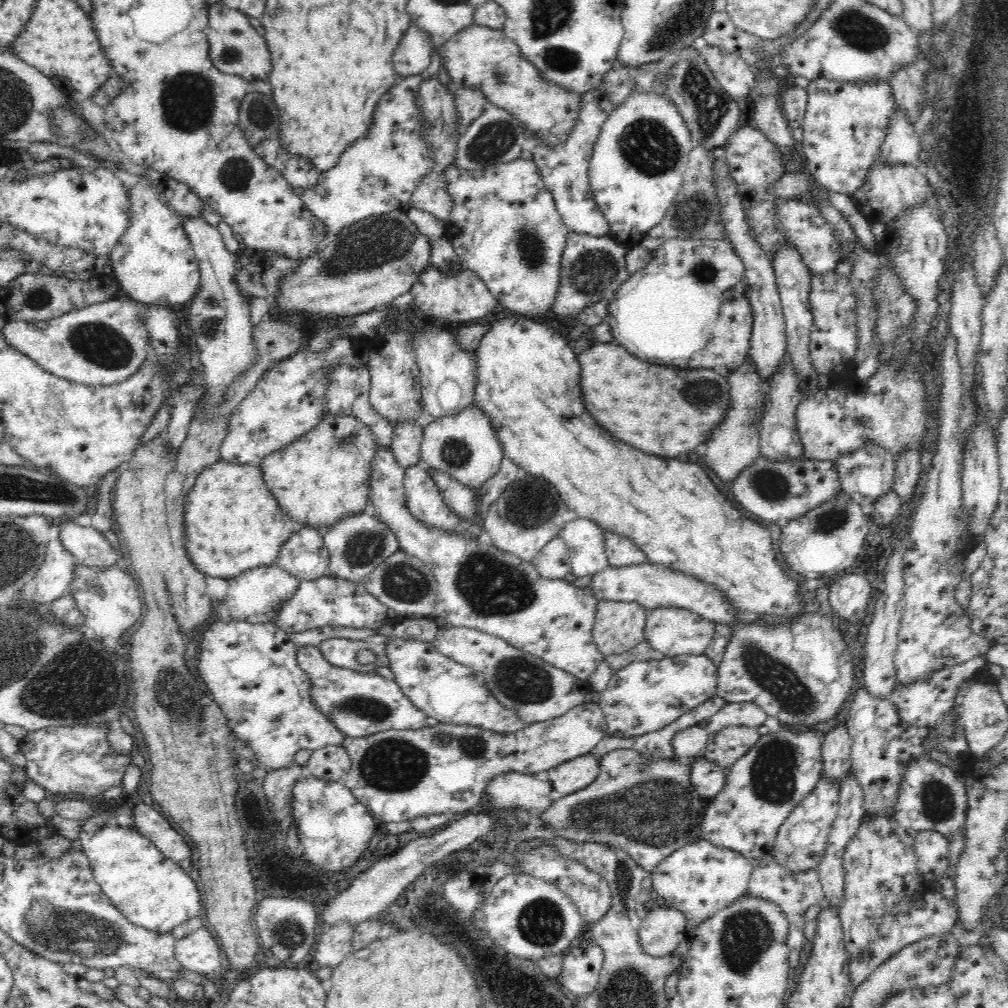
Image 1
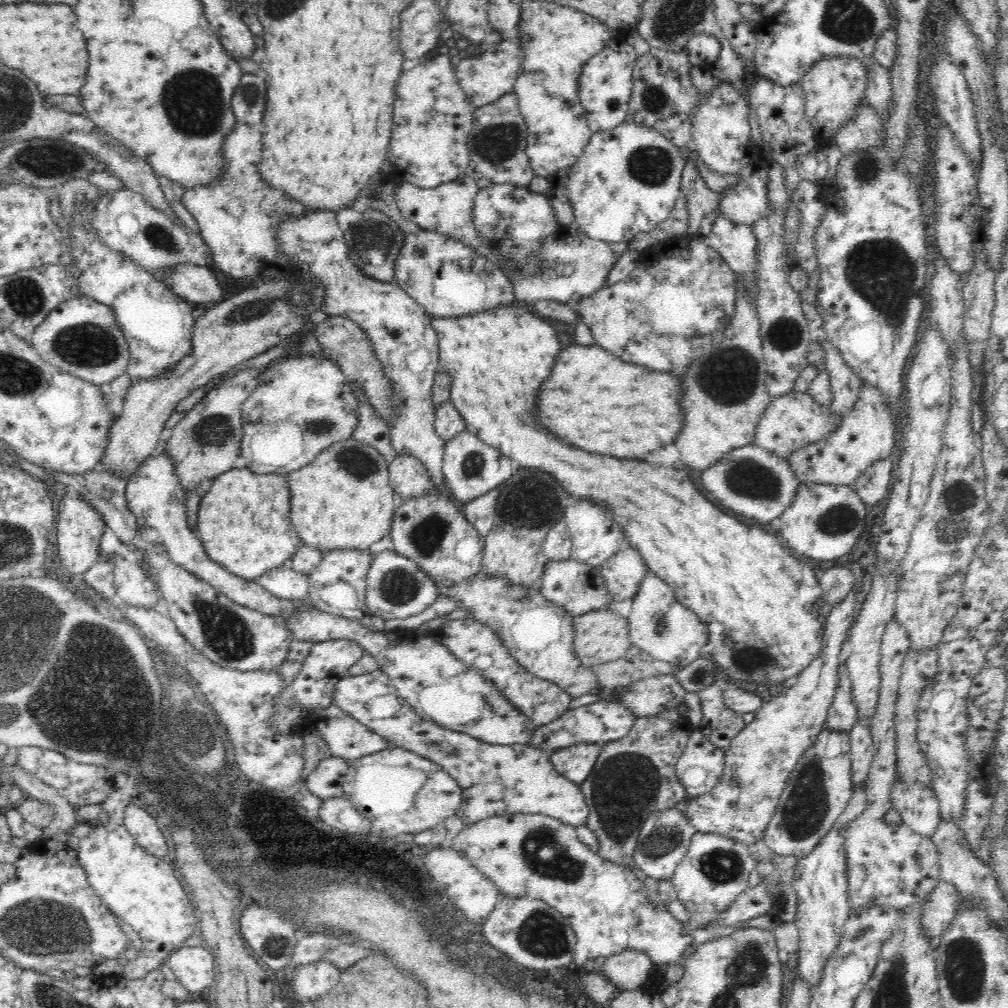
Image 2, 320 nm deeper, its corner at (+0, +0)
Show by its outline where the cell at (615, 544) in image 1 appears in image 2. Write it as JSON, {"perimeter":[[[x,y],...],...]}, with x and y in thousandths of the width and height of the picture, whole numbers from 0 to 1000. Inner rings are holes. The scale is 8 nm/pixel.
{"perimeter":[[[624,542],[608,550],[594,564],[602,588],[613,599],[631,591],[644,563],[636,550]]]}

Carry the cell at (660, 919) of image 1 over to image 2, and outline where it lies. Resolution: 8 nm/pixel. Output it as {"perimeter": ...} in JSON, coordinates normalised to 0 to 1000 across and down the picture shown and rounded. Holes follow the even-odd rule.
{"perimeter":[[[620,942],[602,949],[594,965],[614,982],[635,982],[648,959],[647,951],[638,942]]]}

